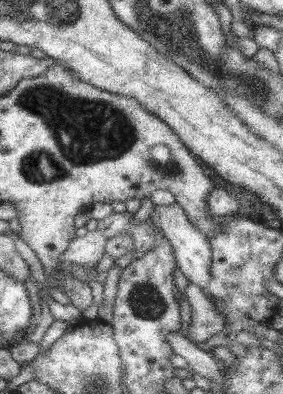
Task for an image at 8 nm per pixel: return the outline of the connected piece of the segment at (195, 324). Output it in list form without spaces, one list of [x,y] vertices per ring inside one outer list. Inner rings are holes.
[[[189,282],[185,287],[185,296],[190,307],[190,324],[187,330],[191,343],[207,341],[211,335],[219,332],[224,319],[216,311],[202,289]]]

